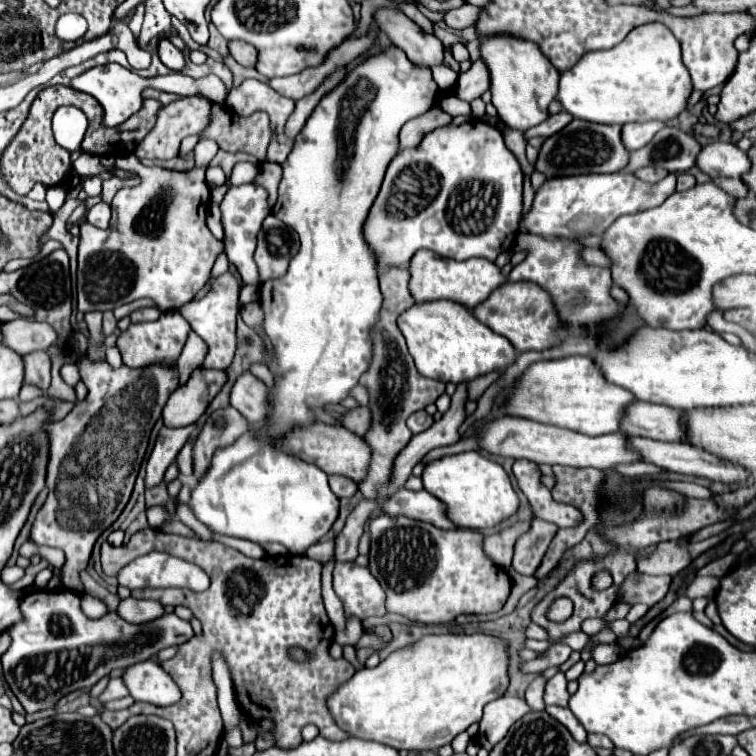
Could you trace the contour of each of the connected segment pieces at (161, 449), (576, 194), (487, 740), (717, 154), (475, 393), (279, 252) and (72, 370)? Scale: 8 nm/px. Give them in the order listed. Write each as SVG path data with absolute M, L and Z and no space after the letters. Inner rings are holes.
M193 425L183 427L183 429L169 429L169 427L161 429L161 433L157 437L157 443L153 447L153 453L149 455L149 461L147 461L145 489L151 489L151 487L159 485L163 481L163 475L165 475L167 467L175 461L177 453L187 443L187 439L193 431L195 431Z
M629 173L611 175L569 175L547 179L535 193L531 209L523 215L521 225L529 233L541 237L573 237L603 235L603 231L621 215L639 213L663 203L675 191L677 175L669 173L661 183L649 185Z
M503 695L501 699L485 705L483 719L479 723L477 743L483 749L491 751L505 737L509 727L529 711L531 707L523 697L509 697L509 695Z
M713 141L701 147L695 165L711 179L715 179L715 177L741 177L751 163L747 159L747 153L737 149L733 143Z
M487 373L487 375L483 375L483 377L477 377L477 379L469 381L469 399L471 399L471 401L477 401L477 399L483 395L483 391L485 391L495 379L497 379L497 373Z
M273 213L265 217L257 237L255 263L259 269L259 283L279 279L287 273L289 261L299 251L299 235L279 221Z
M64 365L60 370L61 377L71 387L75 387L75 383L79 381L79 369L77 365Z

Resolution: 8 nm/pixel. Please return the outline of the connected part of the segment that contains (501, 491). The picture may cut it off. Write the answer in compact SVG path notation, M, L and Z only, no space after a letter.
M465 451L427 463L421 473L421 481L425 491L445 503L445 515L457 527L481 531L511 517L519 507L519 499L505 469L479 451Z

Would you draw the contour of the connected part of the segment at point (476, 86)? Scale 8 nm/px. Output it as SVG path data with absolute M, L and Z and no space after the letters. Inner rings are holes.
M475 61L471 63L471 69L467 73L461 73L459 75L459 81L457 81L457 97L471 103L473 99L481 97L481 93L485 93L489 89L489 69L485 63Z

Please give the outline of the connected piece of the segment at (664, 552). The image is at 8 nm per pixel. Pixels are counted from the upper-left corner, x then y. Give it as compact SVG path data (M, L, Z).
M659 543L655 553L637 563L641 573L649 575L675 575L689 565L689 553L681 543Z

